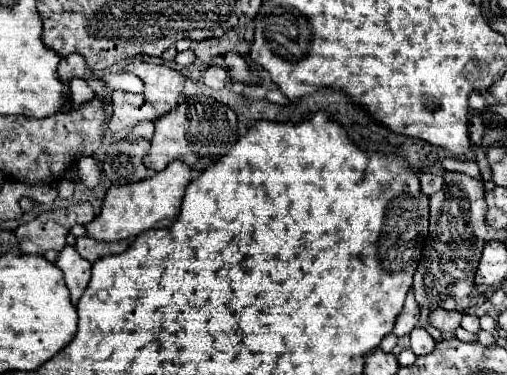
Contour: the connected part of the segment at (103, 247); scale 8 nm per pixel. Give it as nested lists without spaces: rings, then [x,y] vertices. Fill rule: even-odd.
[[[88,236],[76,238],[76,250],[88,262],[96,262],[98,258],[108,256],[108,254],[120,254],[126,248],[128,248],[128,242],[126,240],[118,240],[118,242],[98,242],[98,240],[88,238]]]

